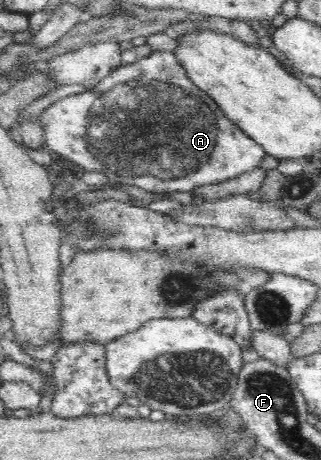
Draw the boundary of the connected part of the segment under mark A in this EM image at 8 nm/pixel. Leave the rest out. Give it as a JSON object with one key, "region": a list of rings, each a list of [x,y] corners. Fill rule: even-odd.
{"region":[[[153,51],[133,64],[117,66],[93,89],[65,96],[39,114],[37,123],[43,131],[43,148],[85,171],[103,173],[116,184],[137,186],[155,194],[191,192],[200,186],[217,184],[256,170],[268,155],[267,149],[228,119],[186,74],[173,52]]]}

